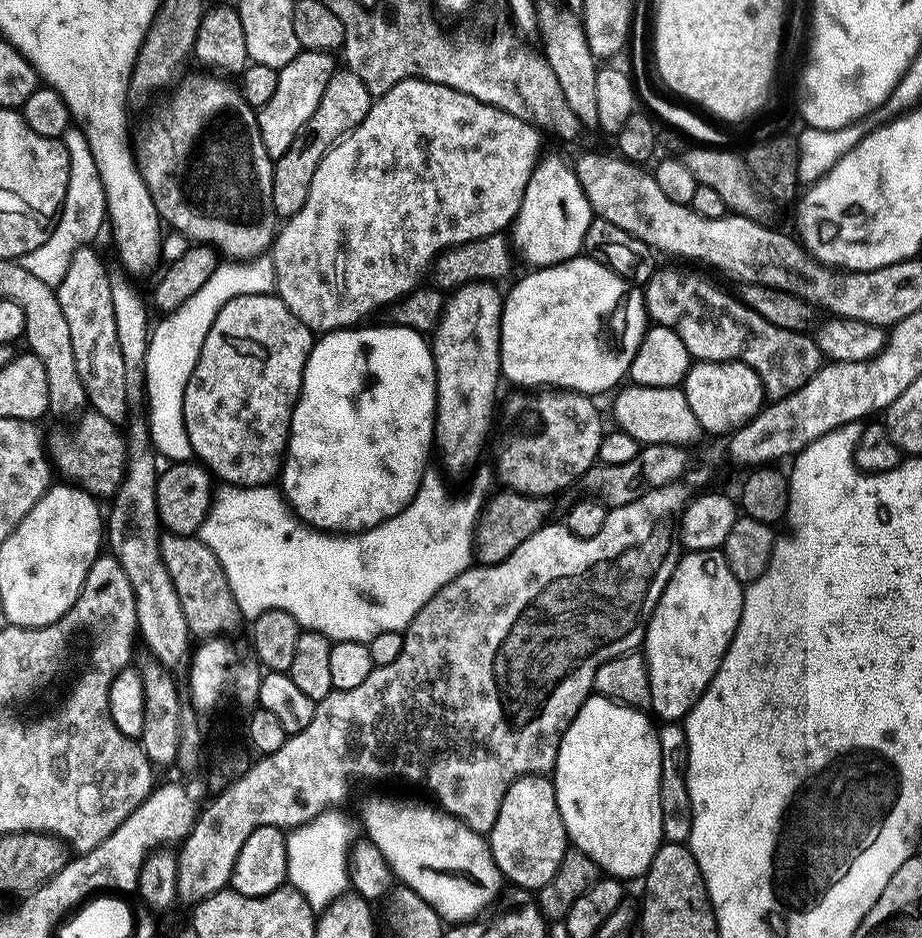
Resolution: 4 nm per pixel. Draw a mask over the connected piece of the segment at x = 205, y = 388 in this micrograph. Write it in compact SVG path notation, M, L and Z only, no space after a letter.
M236 294L225 299L222 310L218 310L218 314L206 334L206 342L202 342L202 350L198 354L196 369L192 371L184 387L184 425L186 426L188 441L192 447L192 455L208 469L217 481L225 480L225 485L237 488L258 488L271 485L272 479L275 476L277 479L281 475L282 465L288 450L288 438L292 431L292 412L296 409L296 401L300 398L300 388L304 385L304 367L309 354L312 352L313 343L314 333L312 329L304 325L280 301L279 296L275 294L261 294L259 296Z

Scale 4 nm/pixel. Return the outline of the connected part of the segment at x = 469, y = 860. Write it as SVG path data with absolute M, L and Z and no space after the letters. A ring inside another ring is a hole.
M372 796L364 804L364 828L366 831L367 839L372 841L372 844L381 851L382 858L385 860L388 867L391 869L393 877L403 887L413 888L414 891L420 895L431 908L436 911L441 921L444 922L468 922L473 918L481 915L480 911L495 898L500 892L500 884L502 885L502 877L500 875L500 867L494 862L492 857L492 849L489 841L485 839L479 832L475 832L471 826L465 824L457 816L452 816L451 813L441 810L439 807L431 806L432 808L423 808L420 804L415 804L412 800L391 800L388 796Z

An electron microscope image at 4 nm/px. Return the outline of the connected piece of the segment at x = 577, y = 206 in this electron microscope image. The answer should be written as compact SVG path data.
M541 159L532 172L530 182L526 186L526 194L520 203L520 209L510 228L510 240L515 251L526 263L532 264L533 269L549 268L552 264L562 264L573 259L584 247L584 235L594 218L594 213L582 186L578 182L575 171L568 168L560 160Z

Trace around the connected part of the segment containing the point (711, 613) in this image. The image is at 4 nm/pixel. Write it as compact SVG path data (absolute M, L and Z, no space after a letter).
M715 548L701 552L688 550L677 559L676 569L670 582L664 587L659 602L651 609L648 631L644 633L642 645L650 674L651 711L657 712L661 716L659 718L661 721L683 721L688 711L698 702L698 698L708 689L708 683L714 678L736 633L743 601L744 588L738 582L738 578L734 578L723 551Z

